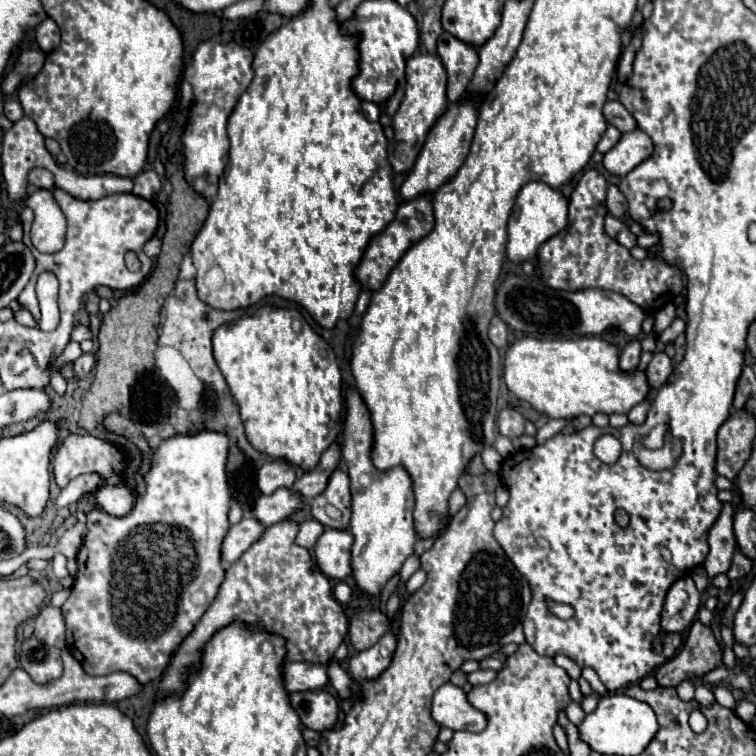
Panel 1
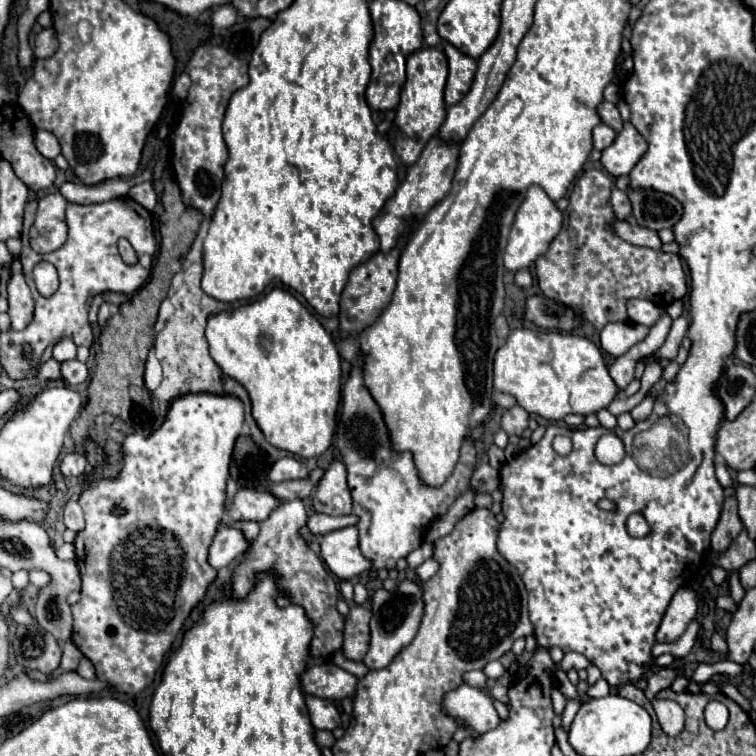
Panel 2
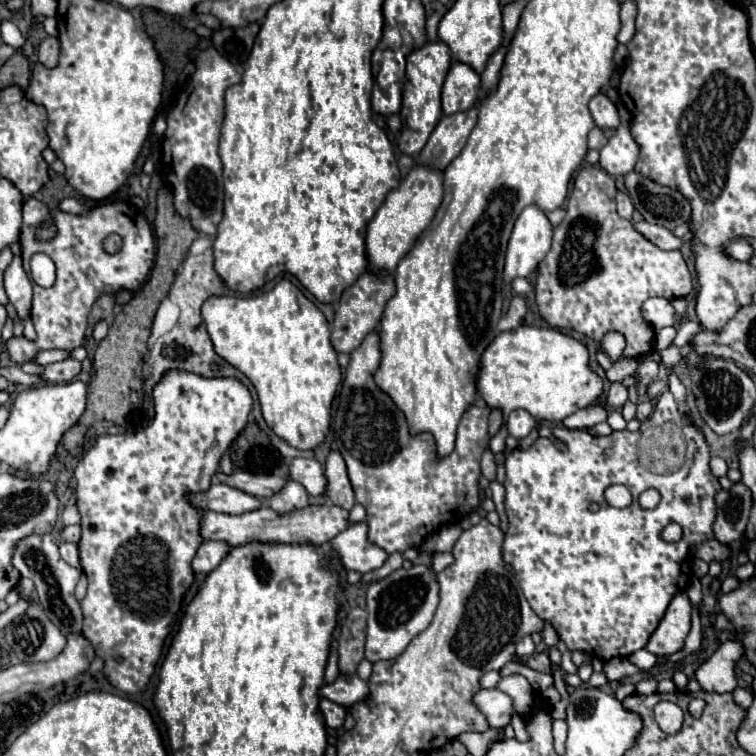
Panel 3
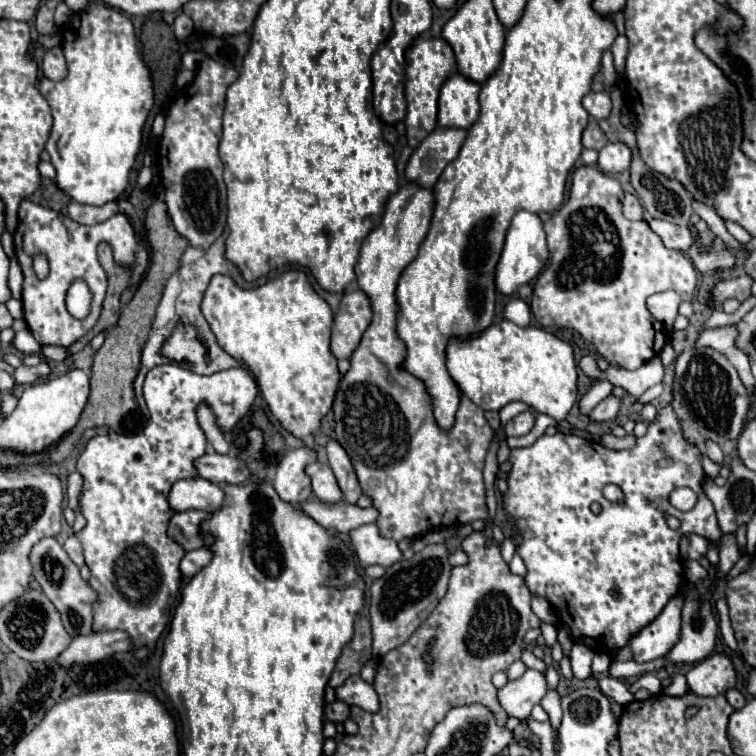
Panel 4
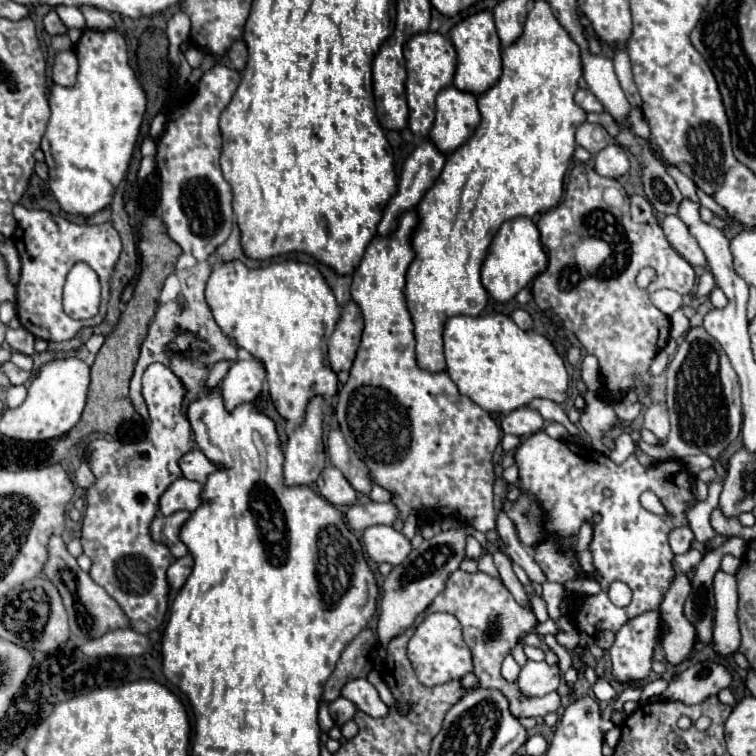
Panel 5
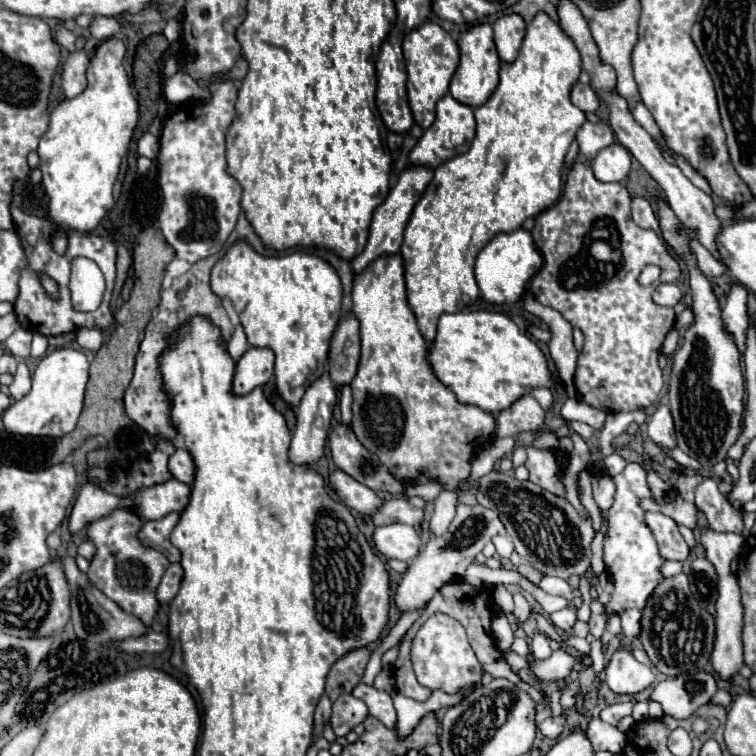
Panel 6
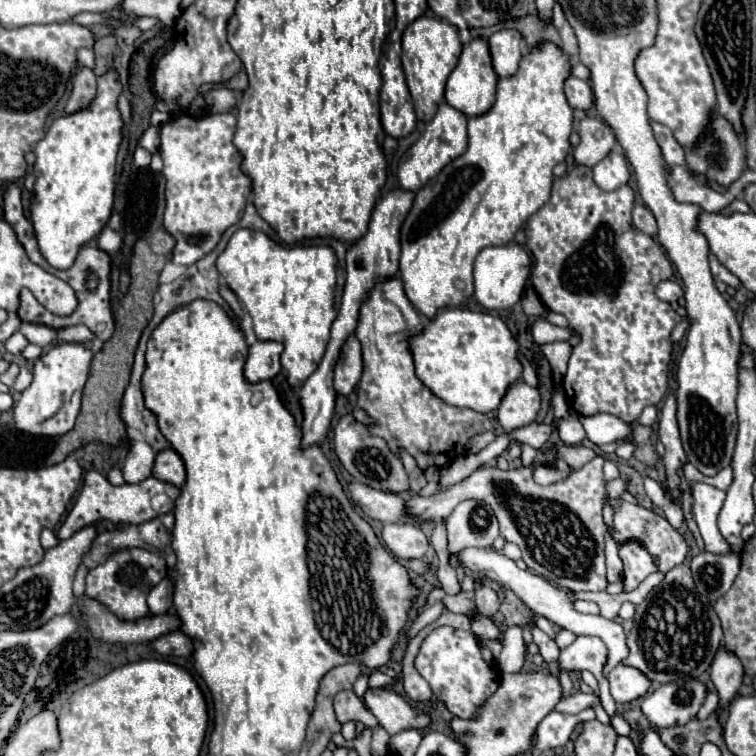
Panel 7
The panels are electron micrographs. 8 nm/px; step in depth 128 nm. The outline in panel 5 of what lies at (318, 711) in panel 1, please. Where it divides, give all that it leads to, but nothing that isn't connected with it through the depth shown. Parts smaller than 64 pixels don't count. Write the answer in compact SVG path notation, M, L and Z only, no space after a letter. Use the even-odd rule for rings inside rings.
M342 696L336 698L334 702L330 702L330 716L332 716L332 720L334 720L338 726L342 726L344 722L352 720L354 712L356 712L356 706L354 706L350 700L342 698Z

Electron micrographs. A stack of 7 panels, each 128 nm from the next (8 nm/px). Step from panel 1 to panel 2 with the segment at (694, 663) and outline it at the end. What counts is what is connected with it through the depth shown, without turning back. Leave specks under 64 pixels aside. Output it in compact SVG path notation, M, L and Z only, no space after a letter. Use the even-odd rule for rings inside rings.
M656 668L650 676L648 676L648 688L644 690L644 694L648 696L648 700L654 700L654 696L664 690L670 688L674 678L682 672L682 668Z

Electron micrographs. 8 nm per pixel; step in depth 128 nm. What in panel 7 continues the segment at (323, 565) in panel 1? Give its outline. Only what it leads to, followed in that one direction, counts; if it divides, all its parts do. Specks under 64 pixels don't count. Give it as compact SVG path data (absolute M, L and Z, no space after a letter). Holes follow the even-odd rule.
M406 522L382 524L382 542L400 560L422 558L430 548L424 532L418 526Z

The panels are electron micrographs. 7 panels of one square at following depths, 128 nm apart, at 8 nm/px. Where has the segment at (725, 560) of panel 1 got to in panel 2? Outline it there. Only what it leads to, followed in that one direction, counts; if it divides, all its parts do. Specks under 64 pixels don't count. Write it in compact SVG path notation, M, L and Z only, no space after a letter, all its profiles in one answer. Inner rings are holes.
M730 496L724 500L722 506L722 514L720 520L712 532L712 552L714 554L722 554L728 550L728 546L732 544L732 540L742 532L742 524L736 512L736 498Z

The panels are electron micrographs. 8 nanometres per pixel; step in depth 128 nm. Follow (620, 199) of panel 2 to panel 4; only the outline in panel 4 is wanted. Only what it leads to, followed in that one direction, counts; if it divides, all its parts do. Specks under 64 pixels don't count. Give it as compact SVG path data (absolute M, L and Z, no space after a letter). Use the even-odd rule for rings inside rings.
M624 194L622 198L622 208L624 208L624 216L628 220L642 220L644 218L644 210L640 200L634 194Z

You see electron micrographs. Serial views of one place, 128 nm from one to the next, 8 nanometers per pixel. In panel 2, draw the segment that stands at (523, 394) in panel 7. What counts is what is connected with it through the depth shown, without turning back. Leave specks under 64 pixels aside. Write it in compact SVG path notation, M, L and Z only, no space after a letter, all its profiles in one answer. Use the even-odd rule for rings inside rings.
M514 406L502 414L500 426L508 436L512 436L512 434L520 436L524 432L524 428L528 426L528 412L520 406Z

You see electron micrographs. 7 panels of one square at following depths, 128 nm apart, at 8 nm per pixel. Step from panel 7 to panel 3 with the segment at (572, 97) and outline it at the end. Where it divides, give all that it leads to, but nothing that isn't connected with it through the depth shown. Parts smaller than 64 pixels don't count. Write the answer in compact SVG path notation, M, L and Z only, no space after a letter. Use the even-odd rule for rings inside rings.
M598 94L590 100L590 112L594 116L594 122L600 128L608 128L608 130L616 130L620 120L618 120L618 110L616 106L610 102L608 96Z

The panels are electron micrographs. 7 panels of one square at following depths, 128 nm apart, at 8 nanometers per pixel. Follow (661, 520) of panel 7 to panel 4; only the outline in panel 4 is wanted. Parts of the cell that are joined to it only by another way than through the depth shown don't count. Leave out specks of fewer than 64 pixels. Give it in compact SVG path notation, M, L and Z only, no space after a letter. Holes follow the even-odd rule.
M688 534L682 536L680 540L680 554L682 558L690 558L690 560L700 560L702 556L706 556L708 552L708 540L696 534Z

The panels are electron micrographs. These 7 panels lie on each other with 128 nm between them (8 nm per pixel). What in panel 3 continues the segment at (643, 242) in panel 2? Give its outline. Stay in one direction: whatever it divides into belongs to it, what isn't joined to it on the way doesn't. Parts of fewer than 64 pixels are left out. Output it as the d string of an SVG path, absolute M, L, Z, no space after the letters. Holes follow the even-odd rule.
M646 220L636 222L634 228L636 228L644 238L648 238L652 244L656 244L660 250L676 250L676 248L682 246L682 240L676 238L670 230L660 228L660 226L656 226L656 224L648 224Z

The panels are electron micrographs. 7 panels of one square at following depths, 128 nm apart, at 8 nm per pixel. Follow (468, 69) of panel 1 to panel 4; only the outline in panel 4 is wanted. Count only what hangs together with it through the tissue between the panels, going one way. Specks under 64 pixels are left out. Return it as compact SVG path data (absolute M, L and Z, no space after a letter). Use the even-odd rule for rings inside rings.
M454 72L442 86L438 98L438 126L470 128L480 112L480 84Z

